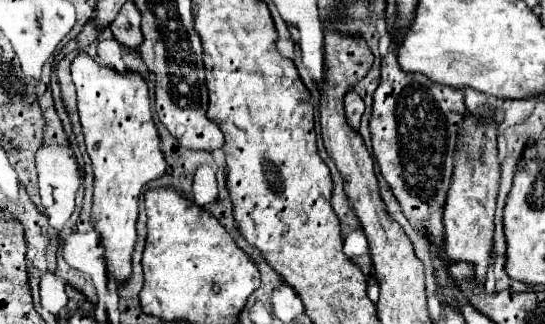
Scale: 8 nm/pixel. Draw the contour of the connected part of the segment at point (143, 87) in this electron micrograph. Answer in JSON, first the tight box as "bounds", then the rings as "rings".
{"bounds":[71,53,165,283],"rings":[[[79,53],[73,59],[71,75],[77,87],[85,145],[95,173],[91,219],[105,245],[107,273],[113,275],[117,283],[123,283],[131,275],[139,193],[143,185],[165,173],[161,139],[149,107],[149,89],[139,73],[119,73],[111,67],[99,65],[87,53]]]}

